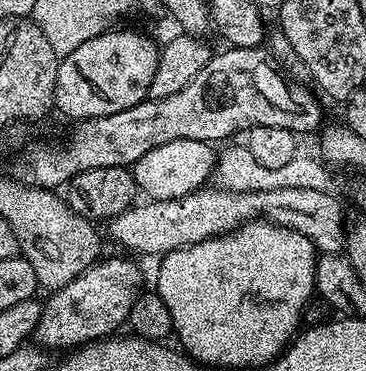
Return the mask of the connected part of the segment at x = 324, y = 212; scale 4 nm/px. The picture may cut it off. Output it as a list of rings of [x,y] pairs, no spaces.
[[[206,186],[198,188],[197,191],[187,194],[183,198],[149,200],[144,202],[145,204],[134,203],[132,208],[108,221],[107,228],[123,247],[130,248],[133,252],[142,252],[145,256],[160,258],[167,252],[174,252],[216,236],[228,236],[230,232],[237,231],[242,224],[247,224],[250,220],[262,219],[269,221],[270,224],[278,224],[303,234],[311,241],[318,253],[337,254],[345,247],[347,219],[345,220],[344,214],[341,213],[340,202],[333,195],[332,191],[320,192],[306,188],[276,188],[262,192],[227,192],[224,188]]]

